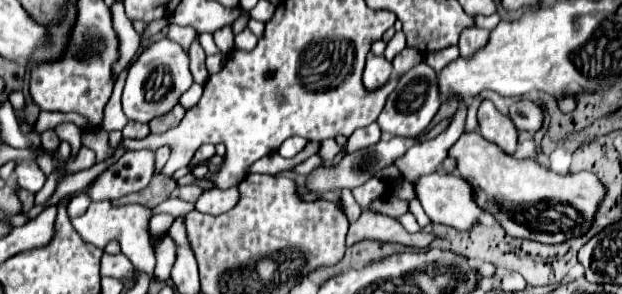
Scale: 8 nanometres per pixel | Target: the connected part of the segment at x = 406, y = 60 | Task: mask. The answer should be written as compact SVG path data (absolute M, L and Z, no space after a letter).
M405 47L391 63L393 63L393 69L401 75L421 61L423 61L423 55L419 55L419 51L415 51L415 47Z

